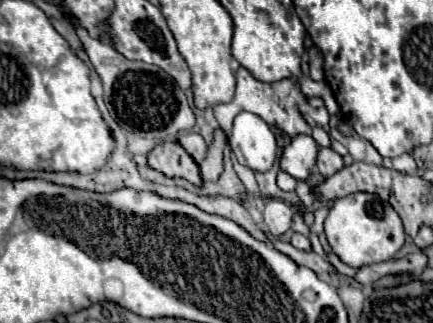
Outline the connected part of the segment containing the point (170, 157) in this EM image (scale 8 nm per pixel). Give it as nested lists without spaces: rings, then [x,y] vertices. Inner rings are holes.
[[[161,143],[149,153],[149,165],[163,171],[167,177],[183,177],[199,185],[199,169],[193,157],[179,143]]]

